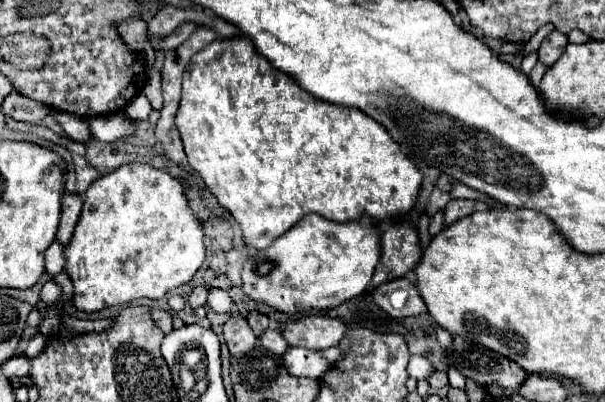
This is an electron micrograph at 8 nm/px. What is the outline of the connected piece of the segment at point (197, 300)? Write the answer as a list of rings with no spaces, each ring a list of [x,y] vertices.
[[[197,286],[197,288],[191,292],[191,296],[187,298],[189,306],[191,306],[191,308],[205,306],[205,302],[207,302],[207,292],[209,292],[209,288],[207,288],[207,286]]]

